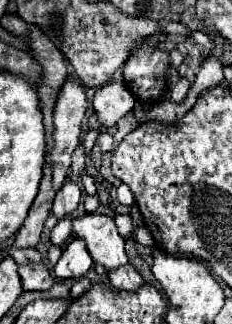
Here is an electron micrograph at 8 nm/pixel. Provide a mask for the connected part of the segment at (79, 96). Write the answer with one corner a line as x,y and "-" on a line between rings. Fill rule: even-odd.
67,75
63,87
61,87
61,97
57,99
55,107
55,147
51,151
51,167
53,167
53,187
55,191
65,183
69,165
71,165
71,155
79,145
81,137
81,123
87,111
87,97
85,97
85,87
81,81
77,81
73,75

